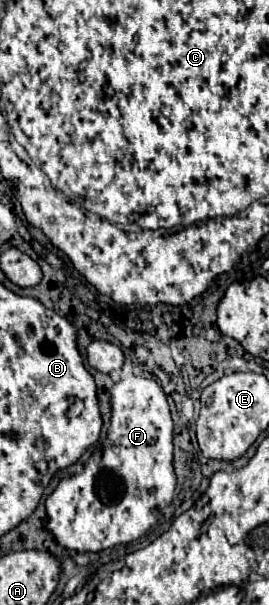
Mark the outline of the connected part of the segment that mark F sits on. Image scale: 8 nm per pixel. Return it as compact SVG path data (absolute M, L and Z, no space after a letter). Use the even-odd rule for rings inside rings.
M129 377L113 383L109 395L111 419L105 439L109 447L103 447L101 461L89 459L81 473L61 479L45 499L43 529L53 533L61 547L75 551L103 551L139 539L175 497L174 424L161 385L153 379ZM135 485L139 497L133 497Z

